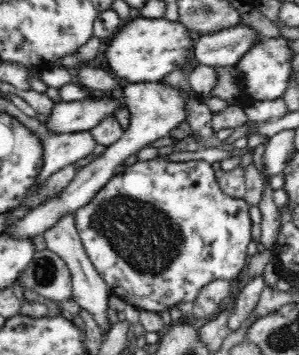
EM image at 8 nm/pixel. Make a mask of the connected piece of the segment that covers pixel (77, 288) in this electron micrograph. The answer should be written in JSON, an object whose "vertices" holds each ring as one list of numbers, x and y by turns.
{"vertices":[[74,215,61,217,59,222,48,231,45,231,43,235,47,244,46,248,59,255,67,263,67,268,71,273,72,300,77,302,81,309,86,310,92,315,101,330,101,334,107,336,113,324,107,313,109,309,108,298,111,292,84,249,82,240,75,228]]}

